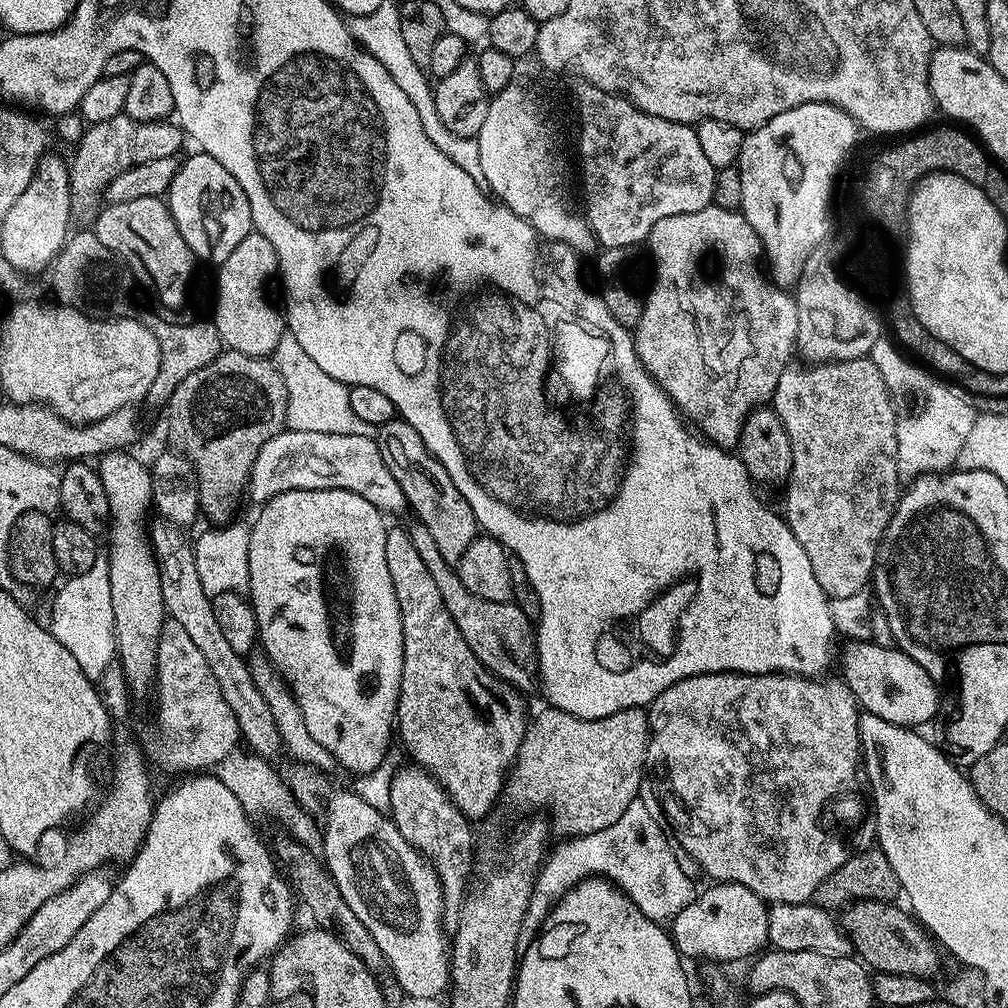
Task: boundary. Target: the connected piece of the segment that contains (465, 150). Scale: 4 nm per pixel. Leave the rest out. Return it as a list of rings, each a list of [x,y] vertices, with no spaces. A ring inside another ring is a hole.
[[[385,2],[382,6],[378,6],[378,10],[374,10],[374,14],[349,16],[346,23],[352,37],[370,55],[378,58],[378,62],[382,62],[382,66],[386,66],[390,78],[394,78],[394,82],[398,82],[398,87],[406,93],[406,98],[410,98],[410,102],[414,102],[414,110],[418,110],[422,130],[426,130],[426,138],[430,138],[430,142],[434,142],[434,146],[438,146],[438,150],[442,150],[442,154],[446,154],[446,158],[454,161],[460,169],[466,170],[466,174],[470,174],[470,178],[474,178],[474,182],[478,182],[481,186],[486,185],[486,174],[482,174],[482,157],[478,155],[478,142],[475,138],[459,136],[454,134],[454,130],[449,130],[442,122],[442,118],[438,118],[438,106],[433,85],[431,83],[429,85],[420,84],[420,79],[426,76],[426,72],[425,69],[418,66],[418,62],[414,62],[414,58],[410,58],[410,53],[406,50],[406,42],[402,39],[400,4]]]

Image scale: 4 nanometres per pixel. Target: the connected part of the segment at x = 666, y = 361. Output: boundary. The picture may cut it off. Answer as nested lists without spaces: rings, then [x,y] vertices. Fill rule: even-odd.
[[[711,203],[708,207],[694,210],[690,214],[674,214],[674,218],[662,218],[662,222],[658,222],[658,226],[654,226],[654,230],[650,230],[646,241],[647,248],[649,254],[652,255],[652,289],[649,290],[648,296],[646,292],[643,297],[642,318],[636,323],[634,329],[638,358],[644,369],[656,381],[657,386],[672,399],[672,405],[676,407],[676,411],[699,435],[704,437],[705,441],[717,444],[720,448],[735,449],[740,443],[742,426],[746,422],[746,418],[753,409],[767,405],[771,401],[772,395],[776,393],[778,378],[782,378],[782,374],[790,367],[791,360],[788,359],[791,358],[792,352],[794,356],[797,351],[798,306],[795,295],[789,289],[778,287],[770,278],[765,265],[762,263],[764,260],[762,242],[758,238],[758,234],[754,234],[754,226],[750,226],[750,222],[746,222],[743,212],[739,210],[726,210]],[[690,292],[706,292],[706,302],[718,304],[718,308],[726,308],[730,314],[730,316],[726,316],[728,318],[726,326],[734,326],[734,328],[700,328],[696,310],[692,306]]]

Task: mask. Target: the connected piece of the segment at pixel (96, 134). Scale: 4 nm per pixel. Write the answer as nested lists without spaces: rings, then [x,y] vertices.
[[[123,114],[114,118],[106,118],[106,122],[98,122],[97,124],[89,124],[85,127],[83,135],[79,143],[75,145],[72,160],[70,156],[70,167],[68,173],[72,179],[72,202],[77,209],[88,208],[103,193],[104,189],[114,178],[118,178],[118,174],[122,174],[122,170],[132,167],[134,163],[134,134],[136,133],[137,123],[129,116]]]

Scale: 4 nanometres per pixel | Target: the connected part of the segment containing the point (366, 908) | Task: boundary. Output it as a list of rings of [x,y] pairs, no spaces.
[[[344,788],[334,789],[324,800],[324,852],[322,851],[322,859],[324,865],[328,868],[328,873],[334,878],[334,882],[338,882],[338,890],[342,890],[342,898],[346,898],[346,906],[350,906],[350,910],[354,910],[354,914],[358,914],[362,926],[366,926],[366,930],[370,930],[370,934],[374,934],[374,942],[378,942],[382,954],[386,954],[386,962],[390,962],[390,966],[394,966],[394,974],[402,986],[405,997],[412,999],[413,996],[416,1000],[432,1000],[435,996],[442,995],[443,992],[445,995],[450,988],[452,965],[450,963],[450,940],[447,935],[444,937],[446,928],[442,923],[444,918],[444,895],[440,889],[440,876],[433,868],[432,863],[413,844],[406,842],[406,838],[402,838],[402,834],[398,834],[391,815],[370,806],[370,803],[363,801],[356,791],[348,788],[347,790]]]

